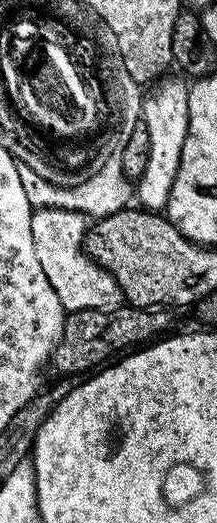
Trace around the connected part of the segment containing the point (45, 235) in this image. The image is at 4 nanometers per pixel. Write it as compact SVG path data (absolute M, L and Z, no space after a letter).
M34 208L31 219L31 235L35 239L35 256L47 275L47 283L55 287L59 303L66 314L75 311L111 311L123 303L123 294L119 283L99 263L85 254L85 213L76 213L72 209Z

